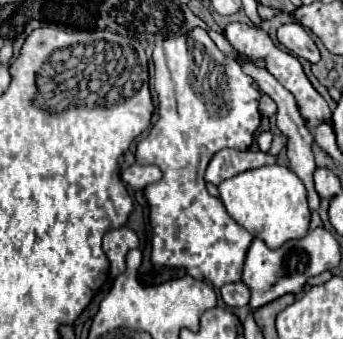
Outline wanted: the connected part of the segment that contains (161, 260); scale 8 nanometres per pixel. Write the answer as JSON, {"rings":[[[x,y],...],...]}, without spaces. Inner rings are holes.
{"rings":[[[193,29],[185,37],[169,39],[155,45],[153,61],[155,61],[155,91],[159,95],[159,121],[151,127],[149,135],[137,145],[135,153],[139,165],[157,165],[163,171],[161,181],[145,189],[145,197],[151,209],[149,223],[153,229],[151,261],[155,267],[185,267],[187,275],[207,281],[215,287],[239,281],[245,253],[253,241],[253,235],[229,217],[221,199],[215,199],[207,193],[204,174],[211,157],[217,151],[225,147],[239,151],[249,149],[249,145],[253,143],[253,133],[261,123],[261,113],[259,113],[261,91],[257,89],[253,77],[249,77],[243,71],[239,61],[221,53],[203,29]]]}

